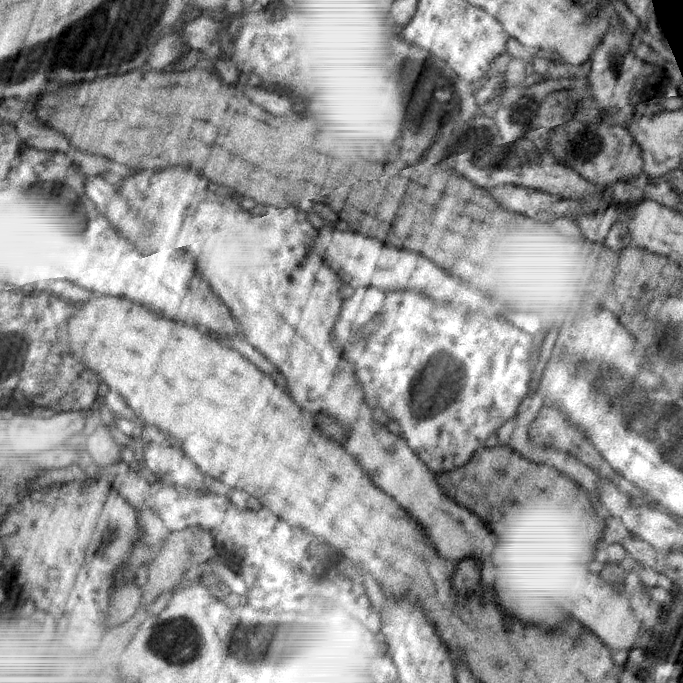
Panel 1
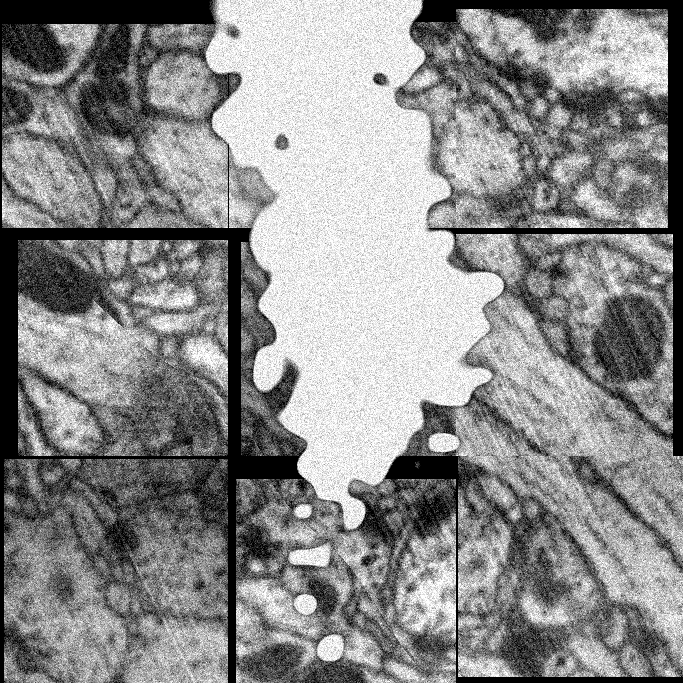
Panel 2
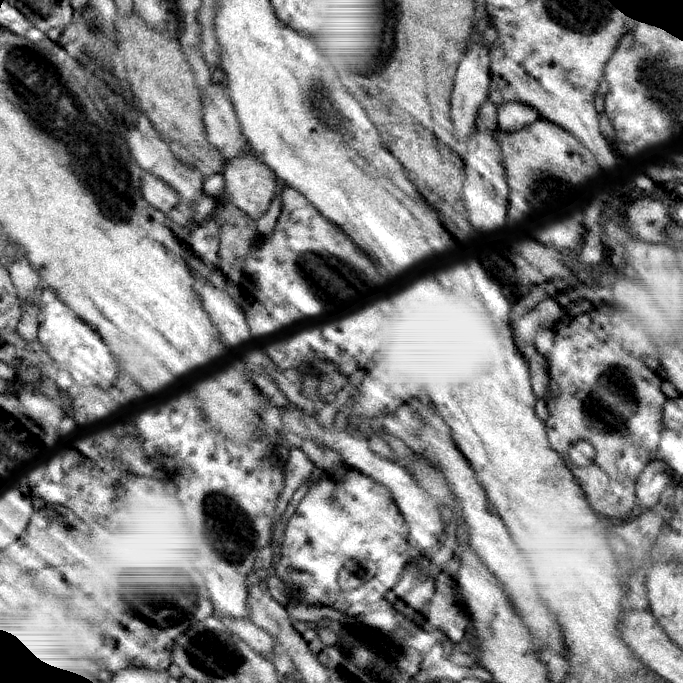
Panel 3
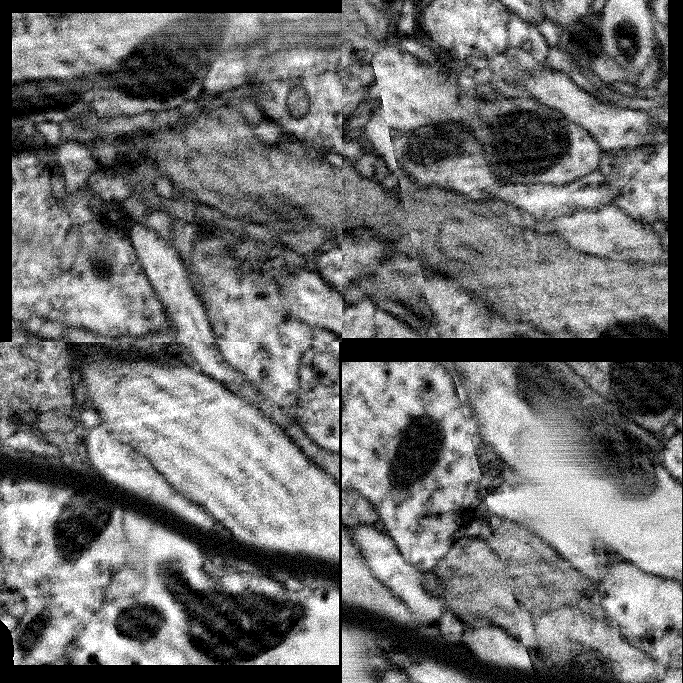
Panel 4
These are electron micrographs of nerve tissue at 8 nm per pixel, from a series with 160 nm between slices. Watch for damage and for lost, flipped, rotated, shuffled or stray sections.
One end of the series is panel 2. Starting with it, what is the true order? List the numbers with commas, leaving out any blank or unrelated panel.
2, 3, 4, 1

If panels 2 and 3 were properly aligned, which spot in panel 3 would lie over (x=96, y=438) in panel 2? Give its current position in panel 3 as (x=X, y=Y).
(x=86, y=353)

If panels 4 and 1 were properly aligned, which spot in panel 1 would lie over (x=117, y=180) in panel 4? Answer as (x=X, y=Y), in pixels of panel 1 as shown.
(x=77, y=149)

